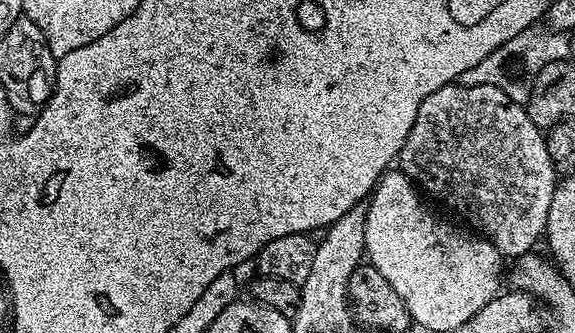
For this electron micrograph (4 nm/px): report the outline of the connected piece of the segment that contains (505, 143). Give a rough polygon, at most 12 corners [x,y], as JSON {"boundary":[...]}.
{"boundary":[[451,84],[396,166],[507,259],[556,169],[523,103]]}

